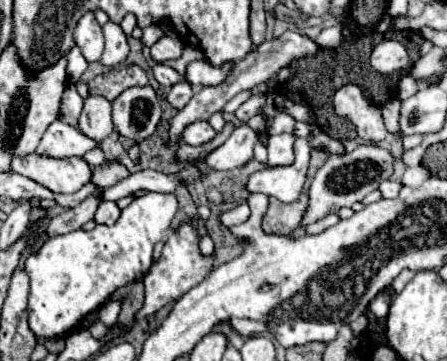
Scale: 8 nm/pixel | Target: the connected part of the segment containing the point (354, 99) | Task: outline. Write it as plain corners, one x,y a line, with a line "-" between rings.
344,84
336,90
334,112
348,118
366,142
380,142
388,136
380,108
372,104
356,84

